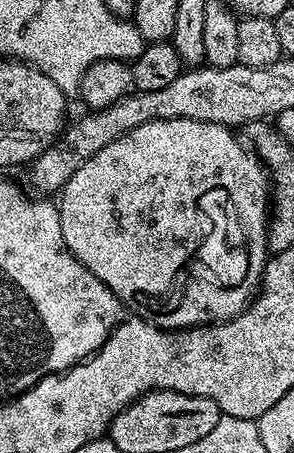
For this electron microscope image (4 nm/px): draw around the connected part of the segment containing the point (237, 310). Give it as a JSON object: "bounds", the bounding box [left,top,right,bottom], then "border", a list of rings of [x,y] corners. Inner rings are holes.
{"bounds":[57,118,266,330],"border":[[[180,118],[179,120],[153,120],[144,122],[136,126],[128,134],[108,142],[104,150],[100,150],[84,166],[68,178],[68,182],[63,186],[60,195],[57,197],[58,213],[60,214],[60,230],[64,234],[64,242],[70,253],[82,263],[89,272],[96,274],[100,282],[108,290],[112,290],[118,295],[119,300],[127,306],[139,304],[151,324],[157,328],[167,330],[181,330],[183,328],[197,328],[203,324],[220,324],[223,320],[231,320],[250,307],[250,301],[254,299],[260,288],[262,271],[266,268],[266,262],[236,262],[236,252],[240,248],[236,240],[236,230],[240,217],[232,214],[229,204],[234,201],[232,188],[234,184],[238,186],[248,184],[248,172],[256,172],[256,165],[259,161],[255,159],[249,151],[242,149],[243,141],[233,136],[231,129],[224,124],[213,124],[212,122],[196,122],[192,118]]]}

